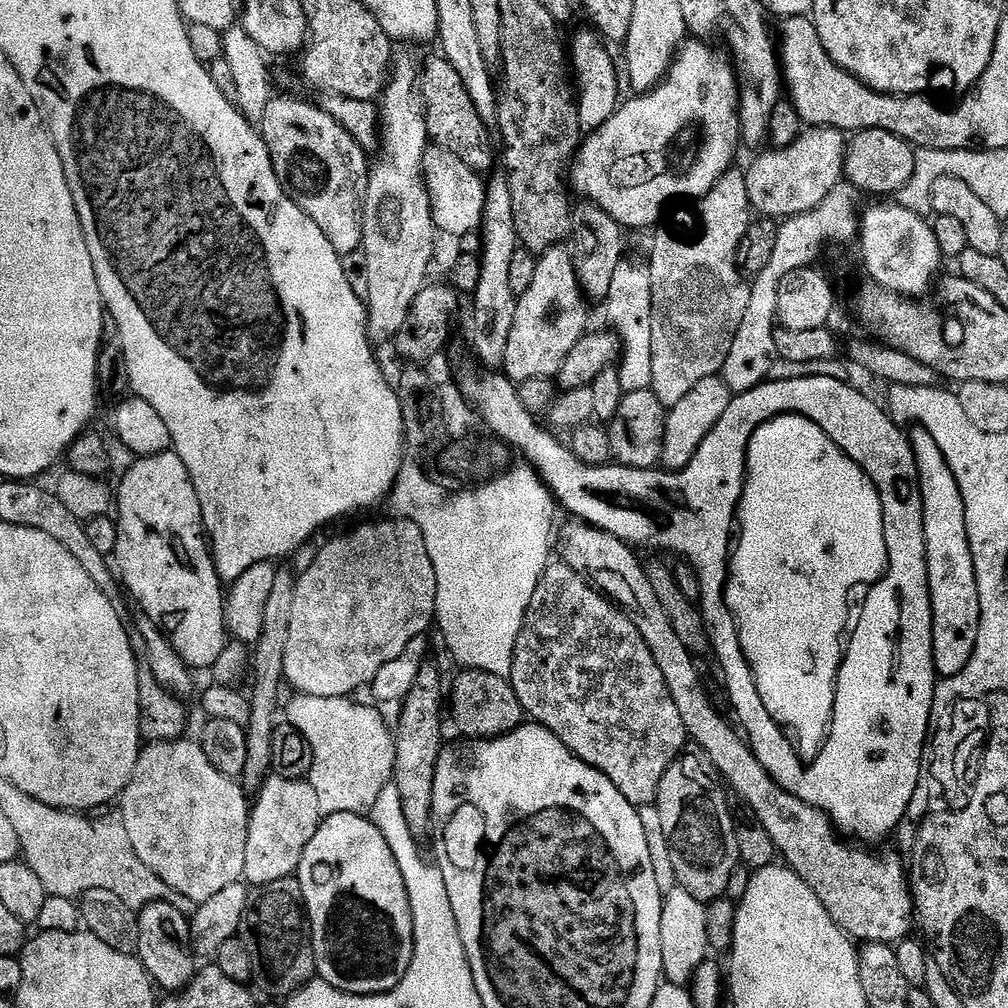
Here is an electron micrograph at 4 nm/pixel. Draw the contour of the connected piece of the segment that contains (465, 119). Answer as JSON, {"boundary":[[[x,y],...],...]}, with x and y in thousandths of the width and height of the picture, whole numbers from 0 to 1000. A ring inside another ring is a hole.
{"boundary":[[[432,54],[420,61],[417,72],[417,91],[421,94],[421,112],[425,126],[426,140],[432,146],[442,149],[442,153],[451,153],[456,160],[462,161],[466,169],[482,173],[488,165],[488,139],[484,136],[485,124],[480,123],[476,114],[462,93],[462,85],[454,74],[454,69],[446,65],[438,54]]]}

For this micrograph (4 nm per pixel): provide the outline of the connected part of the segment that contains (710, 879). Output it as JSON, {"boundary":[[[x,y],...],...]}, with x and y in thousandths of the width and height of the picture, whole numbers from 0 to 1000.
{"boundary":[[[689,740],[676,746],[673,753],[663,761],[651,789],[649,800],[653,808],[657,808],[657,823],[665,839],[671,876],[685,887],[688,887],[688,891],[699,895],[715,892],[721,886],[718,884],[721,883],[722,876],[725,875],[726,868],[734,857],[732,831],[728,827],[728,806],[727,803],[722,803],[721,789],[723,790],[723,787],[715,775],[708,756],[704,756],[701,748]]]}

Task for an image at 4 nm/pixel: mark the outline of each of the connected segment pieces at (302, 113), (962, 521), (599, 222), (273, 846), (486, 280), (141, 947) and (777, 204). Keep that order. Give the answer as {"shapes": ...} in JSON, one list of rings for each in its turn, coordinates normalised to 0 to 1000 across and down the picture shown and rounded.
{"shapes":[[[[276,94],[270,97],[267,104],[264,105],[263,115],[256,122],[256,130],[262,137],[262,141],[268,141],[270,147],[266,151],[272,151],[271,167],[276,167],[275,175],[284,175],[286,169],[286,161],[290,157],[292,151],[296,149],[310,149],[313,155],[317,155],[323,165],[327,167],[327,179],[325,185],[319,192],[315,194],[304,194],[300,192],[300,209],[306,213],[312,220],[312,224],[315,224],[315,228],[319,228],[319,232],[323,232],[323,236],[327,240],[327,244],[339,256],[345,256],[348,250],[356,251],[359,246],[359,220],[361,219],[361,197],[363,196],[363,185],[365,184],[365,173],[367,170],[367,161],[363,156],[360,147],[357,147],[348,133],[345,132],[327,113],[321,111],[320,106],[305,103],[302,99],[289,99],[286,95]]],[[[906,424],[903,436],[909,451],[917,507],[927,661],[930,672],[939,673],[954,669],[962,653],[966,653],[966,641],[970,641],[970,625],[974,617],[974,597],[970,595],[966,550],[962,550],[962,534],[958,534],[958,502],[954,498],[954,486],[950,486],[946,468],[938,462],[931,438],[923,435],[918,425]]],[[[575,200],[568,205],[565,249],[575,287],[584,299],[601,298],[609,268],[621,256],[619,234],[621,234],[620,227],[616,226],[613,220],[609,220],[609,216],[605,216],[605,212],[601,212],[601,208],[597,208],[593,203]]],[[[273,768],[267,769],[257,783],[254,792],[255,794],[252,794],[252,801],[249,803],[246,814],[244,859],[241,867],[241,872],[250,879],[283,872],[282,860],[285,857],[290,860],[290,863],[297,862],[298,848],[304,843],[308,831],[312,831],[313,820],[317,818],[319,813],[319,807],[315,800],[315,788],[312,788],[309,777],[302,774],[285,774]]],[[[499,174],[482,183],[482,204],[480,205],[480,220],[474,227],[475,233],[480,233],[480,243],[474,247],[476,255],[476,275],[468,298],[468,322],[464,325],[464,337],[484,367],[496,367],[500,363],[502,339],[506,333],[506,323],[510,321],[510,308],[514,295],[506,288],[505,265],[510,250],[514,247],[512,225],[510,224],[510,208],[506,200],[504,180]]],[[[158,893],[146,897],[137,905],[139,922],[134,947],[143,955],[143,961],[151,969],[152,977],[159,982],[164,980],[164,985],[167,986],[182,984],[194,971],[196,963],[188,910],[186,908],[183,910],[175,899],[174,896]]],[[[799,126],[794,135],[784,141],[779,147],[766,147],[762,151],[755,150],[746,164],[741,164],[738,176],[740,177],[740,192],[744,196],[746,206],[755,215],[781,216],[791,214],[797,210],[808,208],[823,188],[827,188],[838,178],[837,157],[839,154],[839,135],[830,127]]]]}

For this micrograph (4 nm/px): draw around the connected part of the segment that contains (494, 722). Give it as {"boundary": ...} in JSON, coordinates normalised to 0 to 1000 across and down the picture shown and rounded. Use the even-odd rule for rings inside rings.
{"boundary":[[[460,665],[457,671],[446,679],[446,704],[448,714],[457,726],[457,731],[465,734],[489,734],[491,730],[503,730],[521,717],[522,707],[514,688],[510,688],[507,674],[492,669]]]}

